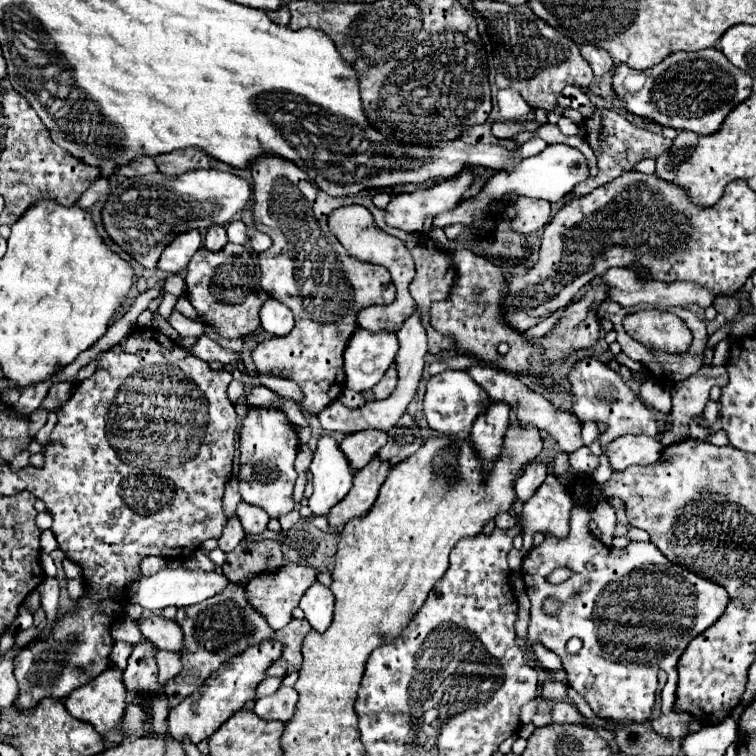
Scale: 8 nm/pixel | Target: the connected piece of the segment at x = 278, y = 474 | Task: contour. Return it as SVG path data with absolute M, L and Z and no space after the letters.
M278 406L252 408L240 428L240 494L242 500L264 508L270 518L280 518L294 508L292 488L296 482L294 460L298 452L298 434L292 422Z

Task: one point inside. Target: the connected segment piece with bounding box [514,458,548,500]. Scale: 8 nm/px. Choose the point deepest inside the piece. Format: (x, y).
(536, 471)

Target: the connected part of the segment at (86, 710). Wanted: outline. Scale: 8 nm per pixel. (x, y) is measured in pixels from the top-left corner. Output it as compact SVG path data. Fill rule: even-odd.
M108 668L98 678L94 678L90 684L76 688L64 700L64 706L74 718L92 724L96 728L96 732L106 740L108 746L118 746L124 742L124 736L120 736L120 720L124 718L126 696L128 696L128 692L122 682L122 672L116 668Z

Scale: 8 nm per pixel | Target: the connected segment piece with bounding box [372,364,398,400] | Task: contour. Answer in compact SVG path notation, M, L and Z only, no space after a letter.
M392 364L392 368L388 368L388 372L384 374L384 378L376 384L376 388L372 388L374 392L374 400L384 400L386 396L392 394L392 390L396 388L398 384L398 376L396 376L396 368Z

